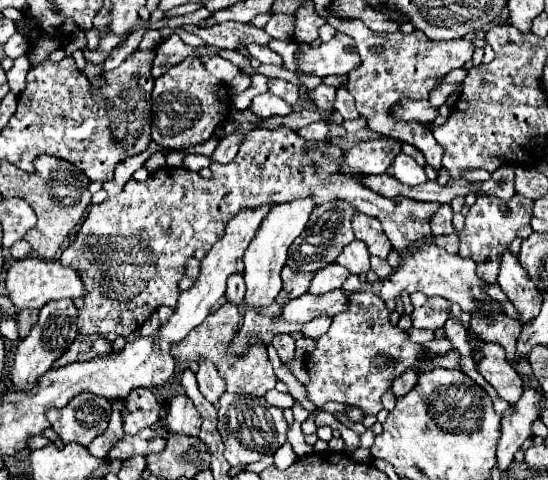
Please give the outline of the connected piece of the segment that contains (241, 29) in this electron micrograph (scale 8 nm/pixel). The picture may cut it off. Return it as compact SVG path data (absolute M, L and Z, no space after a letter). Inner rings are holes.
M237 21L219 23L213 27L207 27L207 29L201 29L197 25L185 25L183 29L199 35L207 45L217 47L217 49L237 49L237 43L267 45L271 41L271 37L263 29L251 27L247 23L237 23Z

